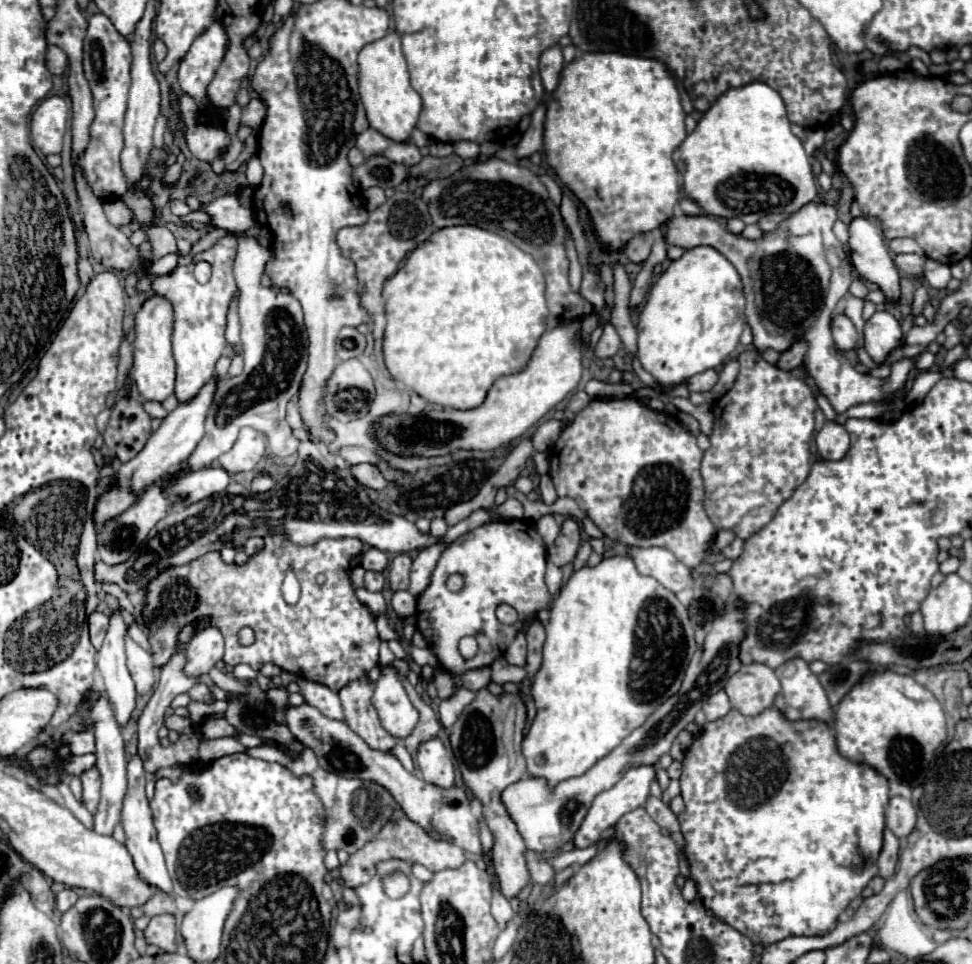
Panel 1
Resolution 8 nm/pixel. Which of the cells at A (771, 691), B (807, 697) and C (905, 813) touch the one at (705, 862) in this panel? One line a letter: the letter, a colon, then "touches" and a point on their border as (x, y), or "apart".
A: touches (746, 714)
B: touches (800, 718)
C: touches (885, 814)

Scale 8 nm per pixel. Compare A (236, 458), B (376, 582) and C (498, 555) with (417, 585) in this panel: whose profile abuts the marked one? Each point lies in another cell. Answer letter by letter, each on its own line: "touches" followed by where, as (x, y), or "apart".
A: apart
B: apart
C: touches (431, 572)

